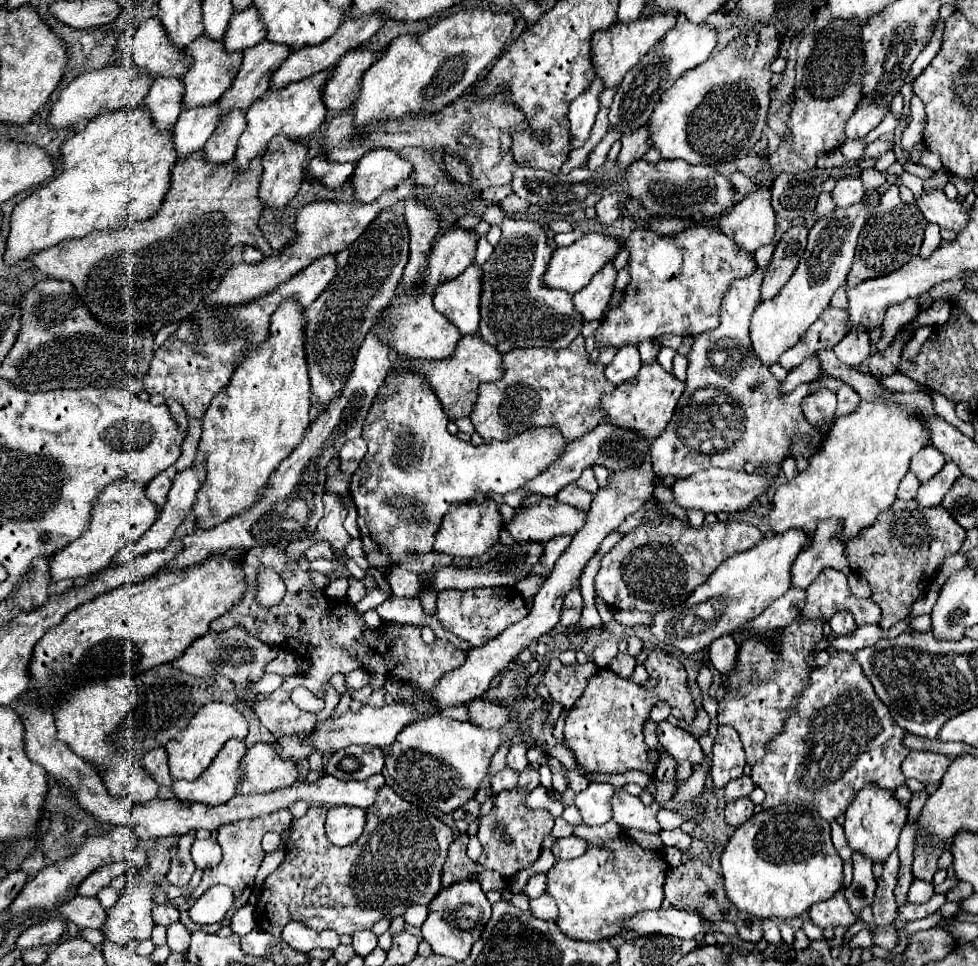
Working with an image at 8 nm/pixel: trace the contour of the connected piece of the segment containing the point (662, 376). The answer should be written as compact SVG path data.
M659 362L643 364L633 380L619 384L611 394L603 396L601 406L607 410L611 424L635 430L641 436L655 440L667 428L683 390L685 390L685 382L681 382L673 372L663 370Z

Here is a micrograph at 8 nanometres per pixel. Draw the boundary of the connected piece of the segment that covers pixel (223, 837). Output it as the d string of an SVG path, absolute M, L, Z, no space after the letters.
M281 810L277 814L271 814L271 816L263 816L263 818L251 818L251 820L241 820L241 822L235 822L235 824L221 824L219 826L219 836L217 836L217 842L223 850L223 858L217 866L213 868L207 868L203 872L203 880L199 882L199 888L191 894L187 906L179 906L179 912L181 912L181 924L185 924L189 928L189 932L195 930L195 922L189 918L189 908L195 904L195 900L211 886L217 886L217 884L227 884L231 890L233 890L233 896L235 896L235 902L228 911L229 914L233 915L241 906L247 904L247 898L253 890L253 884L255 884L255 874L263 862L263 848L261 848L261 838L265 832L269 830L285 830L291 822L291 814L287 810Z

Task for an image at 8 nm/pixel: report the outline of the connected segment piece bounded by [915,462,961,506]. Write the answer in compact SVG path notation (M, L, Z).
M947 462L937 476L933 476L931 480L927 480L927 484L921 484L915 500L919 502L919 506L939 504L939 502L943 500L943 496L947 494L947 490L953 486L953 482L955 482L959 476L961 476L959 466Z

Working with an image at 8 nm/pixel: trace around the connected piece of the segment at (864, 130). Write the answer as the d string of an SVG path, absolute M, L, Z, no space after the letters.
M861 102L855 114L847 120L847 140L867 136L875 126L881 124L881 120L887 114L889 114L889 108L879 108L879 104Z

